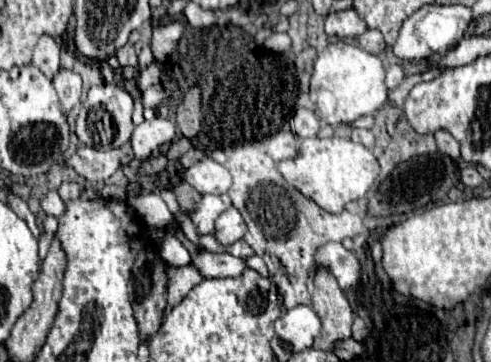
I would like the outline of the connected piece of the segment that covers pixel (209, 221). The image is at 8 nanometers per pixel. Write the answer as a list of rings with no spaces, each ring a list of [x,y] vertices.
[[[203,195],[199,207],[195,209],[195,213],[191,215],[191,221],[197,227],[199,235],[213,235],[215,229],[215,219],[227,209],[227,205],[223,203],[221,197],[217,195]]]

